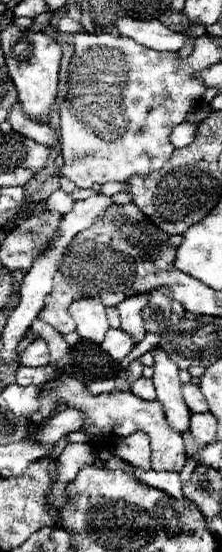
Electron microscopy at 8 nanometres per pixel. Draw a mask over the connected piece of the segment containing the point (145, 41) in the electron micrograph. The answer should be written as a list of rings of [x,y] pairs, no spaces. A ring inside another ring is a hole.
[[[120,17],[116,21],[116,29],[126,35],[136,39],[138,43],[158,49],[158,51],[180,51],[184,45],[194,45],[194,37],[170,31],[166,25],[160,21],[140,21],[132,17]]]

